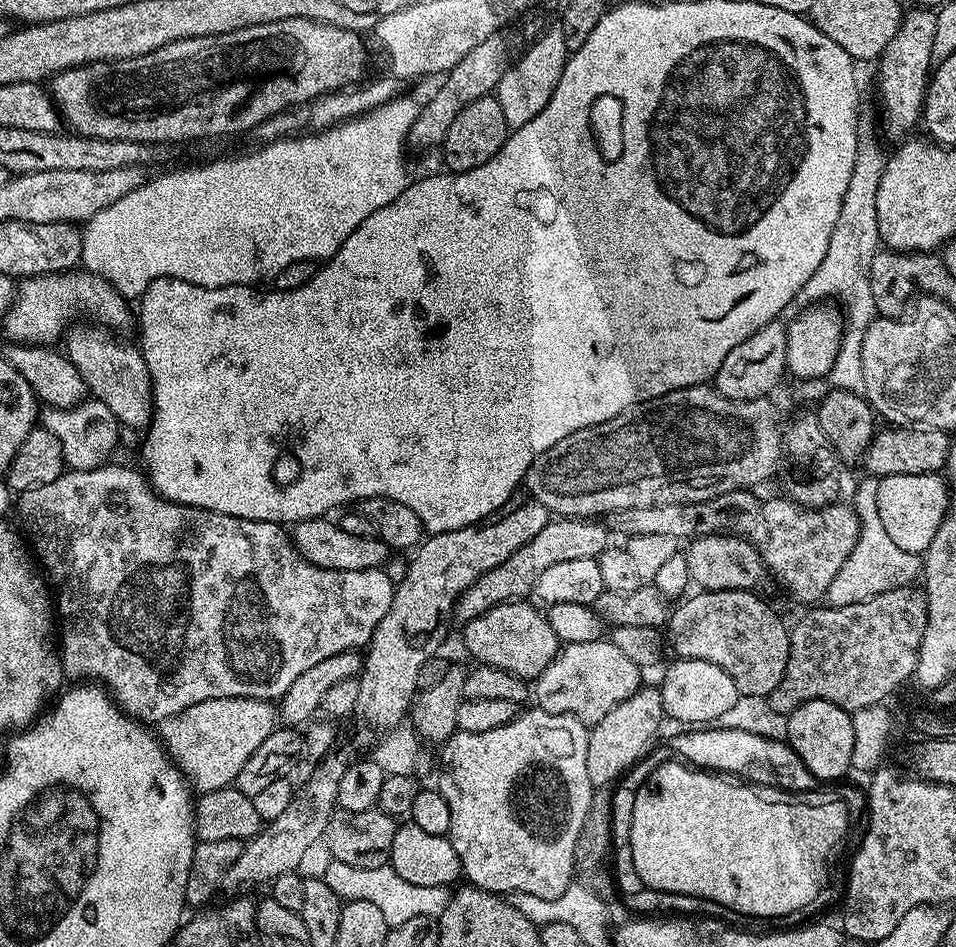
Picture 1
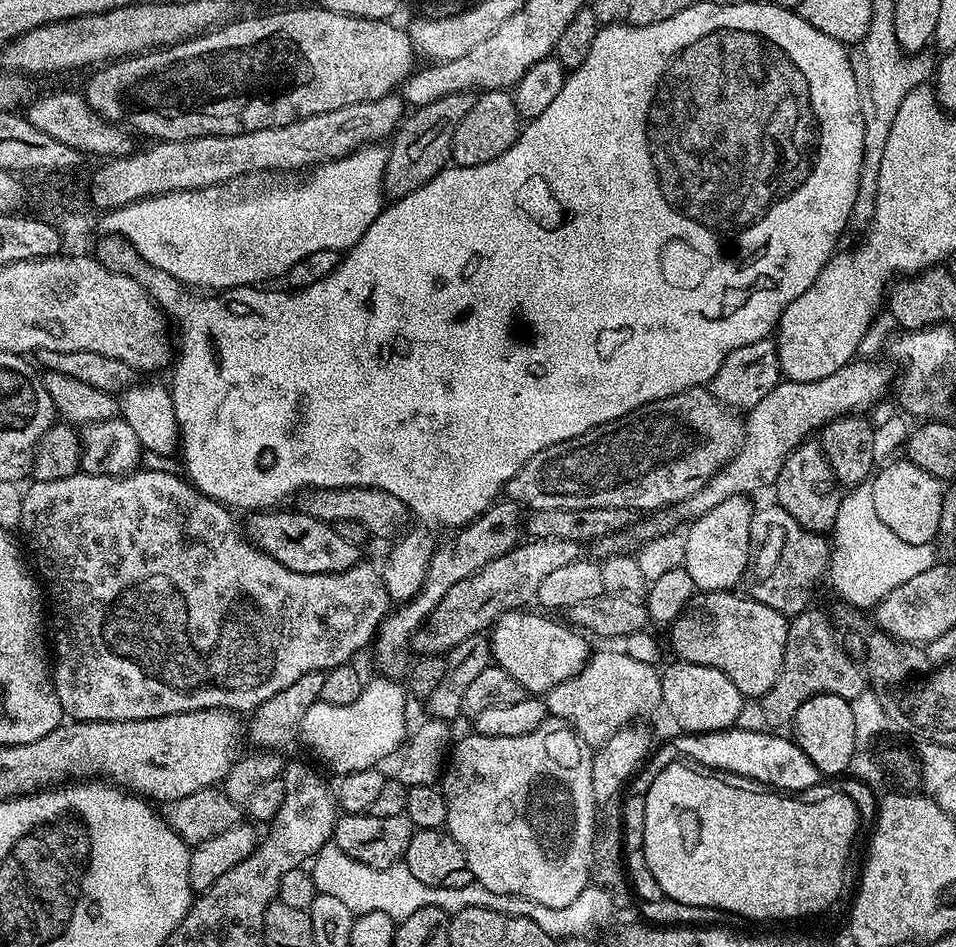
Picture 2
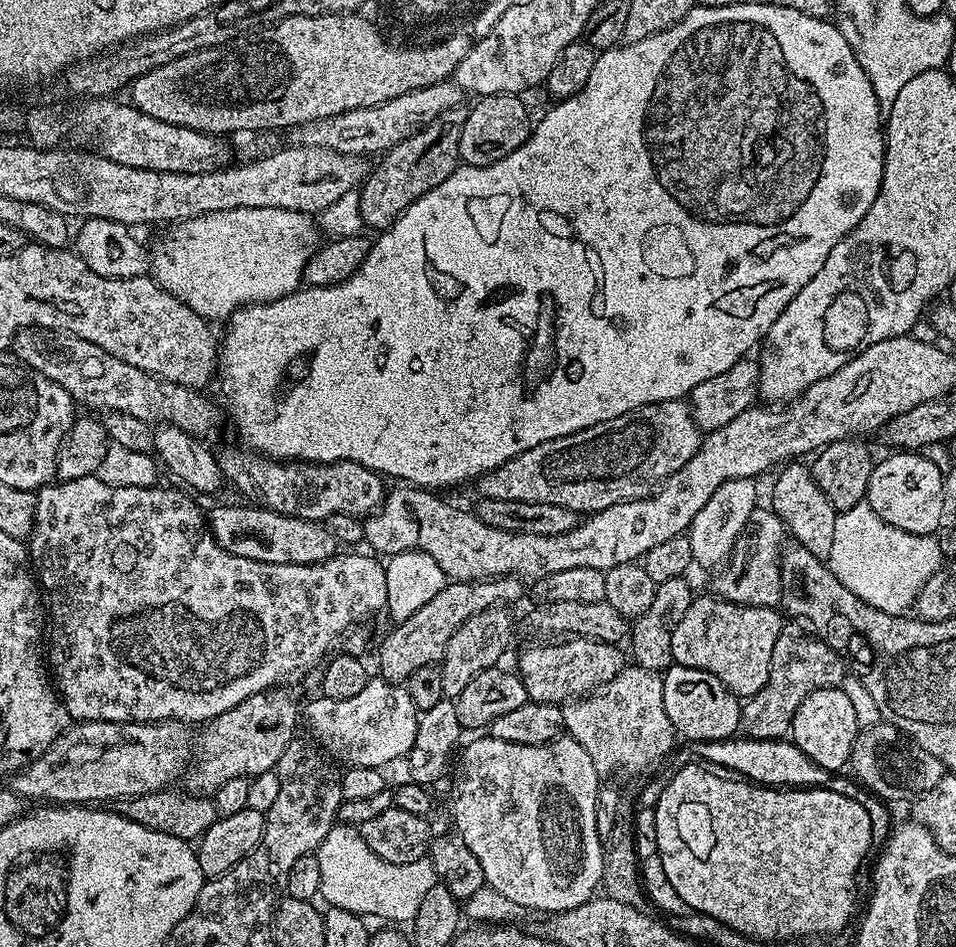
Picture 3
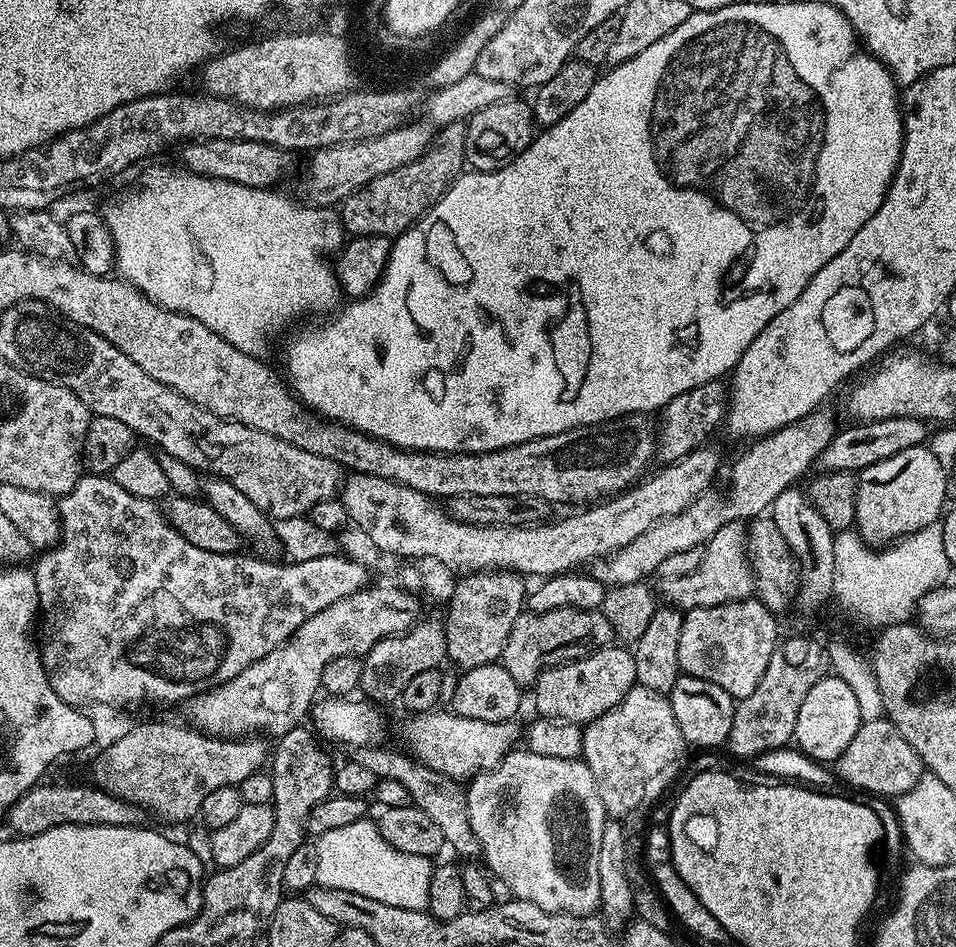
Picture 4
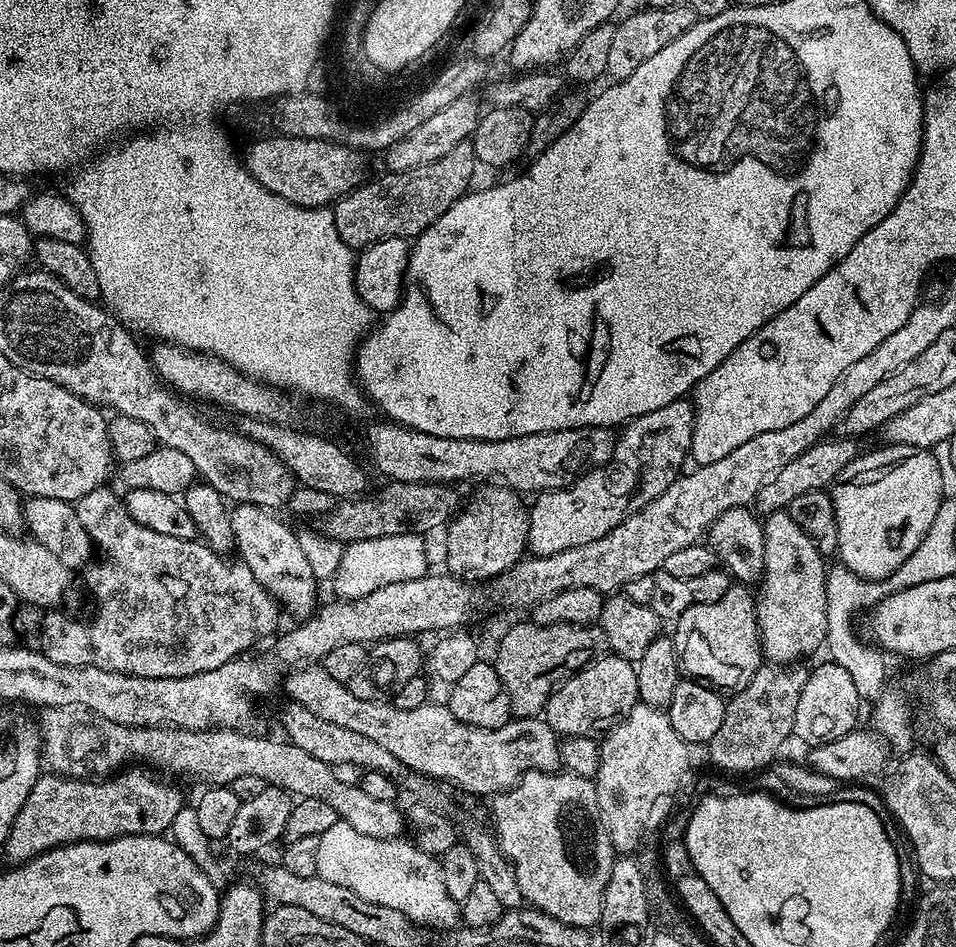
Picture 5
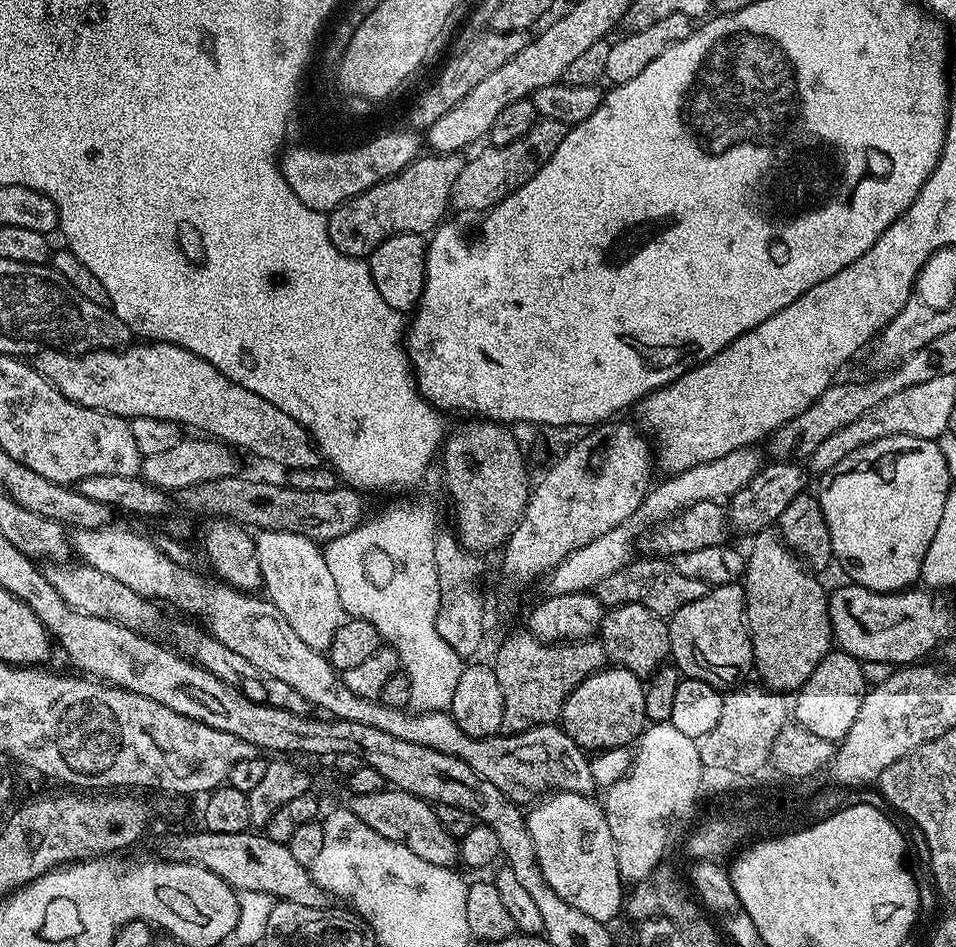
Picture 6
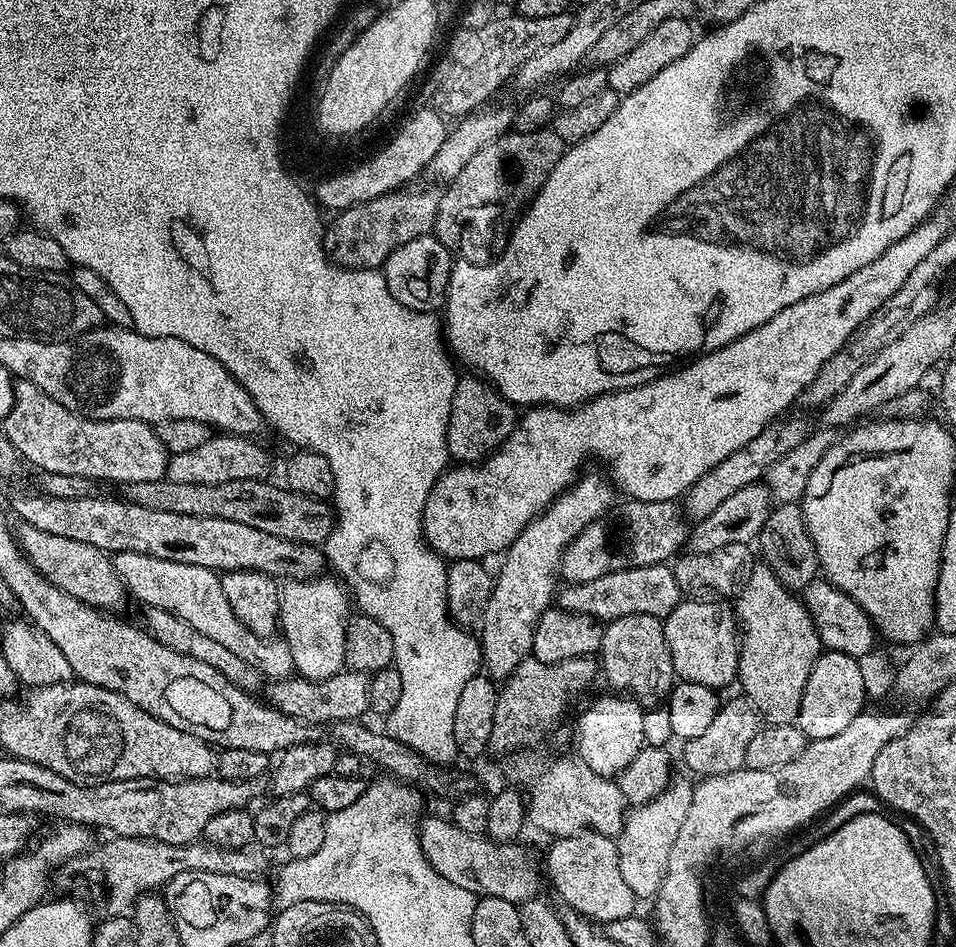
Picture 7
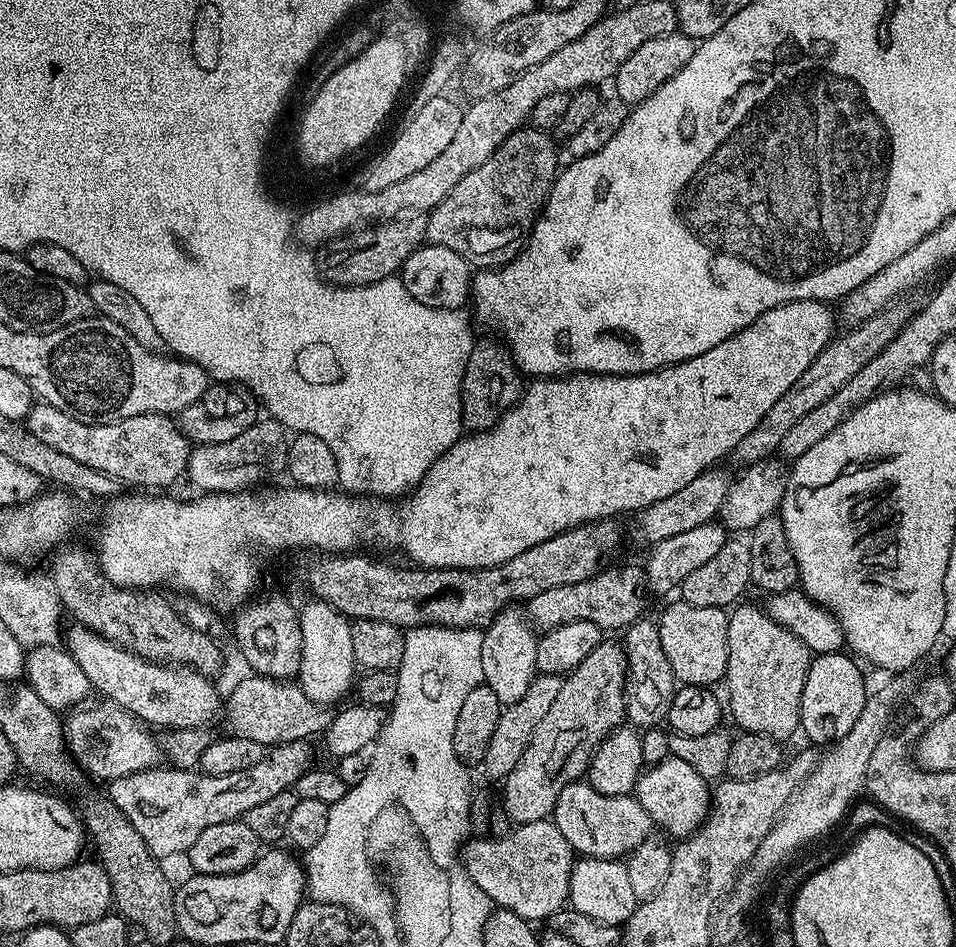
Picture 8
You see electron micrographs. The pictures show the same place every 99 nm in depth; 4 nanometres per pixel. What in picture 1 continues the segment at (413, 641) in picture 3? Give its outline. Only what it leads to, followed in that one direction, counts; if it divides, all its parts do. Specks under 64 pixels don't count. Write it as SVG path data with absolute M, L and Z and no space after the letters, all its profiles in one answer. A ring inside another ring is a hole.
M588 518L549 519L548 524L542 526L542 530L538 530L538 534L534 534L534 538L530 538L530 542L526 542L526 546L514 550L514 554L510 554L510 558L506 558L506 562L494 566L494 570L482 574L482 578L475 580L472 585L456 599L454 616L457 616L460 622L467 622L478 618L482 614L486 614L490 609L499 604L527 601L529 597L535 593L539 576L543 574L548 567L555 566L558 562L570 562L573 558L590 558L591 556L599 558L599 556L610 547L608 536L610 537L609 529L605 527L603 523L593 522Z

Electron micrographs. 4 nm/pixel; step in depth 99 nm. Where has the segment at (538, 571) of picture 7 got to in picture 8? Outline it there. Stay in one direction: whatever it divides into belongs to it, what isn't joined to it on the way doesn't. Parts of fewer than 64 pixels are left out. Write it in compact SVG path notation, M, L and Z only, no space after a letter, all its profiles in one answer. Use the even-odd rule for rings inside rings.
M523 607L503 608L496 619L483 629L482 638L482 674L484 683L494 694L498 694L501 705L507 706L518 702L526 690L530 690L530 682L537 676L536 642L537 633L533 625L526 619Z

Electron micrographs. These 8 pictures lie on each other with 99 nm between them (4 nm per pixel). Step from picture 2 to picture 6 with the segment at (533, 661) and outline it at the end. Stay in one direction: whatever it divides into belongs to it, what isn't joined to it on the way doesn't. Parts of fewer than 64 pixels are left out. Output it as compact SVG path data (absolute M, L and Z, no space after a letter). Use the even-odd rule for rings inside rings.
M605 666L593 676L587 676L570 693L560 711L559 723L579 748L628 748L640 739L640 734L646 727L645 687L645 681L630 670Z

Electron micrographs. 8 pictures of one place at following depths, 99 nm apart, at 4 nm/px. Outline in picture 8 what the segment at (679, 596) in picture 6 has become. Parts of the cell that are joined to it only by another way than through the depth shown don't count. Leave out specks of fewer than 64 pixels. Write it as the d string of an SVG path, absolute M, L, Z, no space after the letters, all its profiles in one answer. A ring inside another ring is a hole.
M638 563L624 564L621 568L605 567L586 582L574 582L570 586L554 586L554 590L542 590L533 600L527 601L526 616L541 633L562 626L566 622L594 622L601 630L629 628L635 620L641 619L644 612L644 592L646 577Z

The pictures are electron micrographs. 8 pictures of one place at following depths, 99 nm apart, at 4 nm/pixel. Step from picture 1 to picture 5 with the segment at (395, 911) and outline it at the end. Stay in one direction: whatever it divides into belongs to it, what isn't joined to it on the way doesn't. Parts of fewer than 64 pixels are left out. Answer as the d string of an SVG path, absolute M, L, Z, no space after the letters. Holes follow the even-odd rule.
M337 819L336 824L330 826L330 830L326 830L326 834L322 834L319 838L316 875L327 878L338 886L346 886L346 890L354 890L354 894L366 898L366 902L402 910L406 918L410 918L425 929L448 927L451 929L460 920L460 904L454 898L447 896L446 882L442 882L439 863L433 857L427 856L425 852L419 850L396 852L395 843L392 840L358 834L342 819Z

